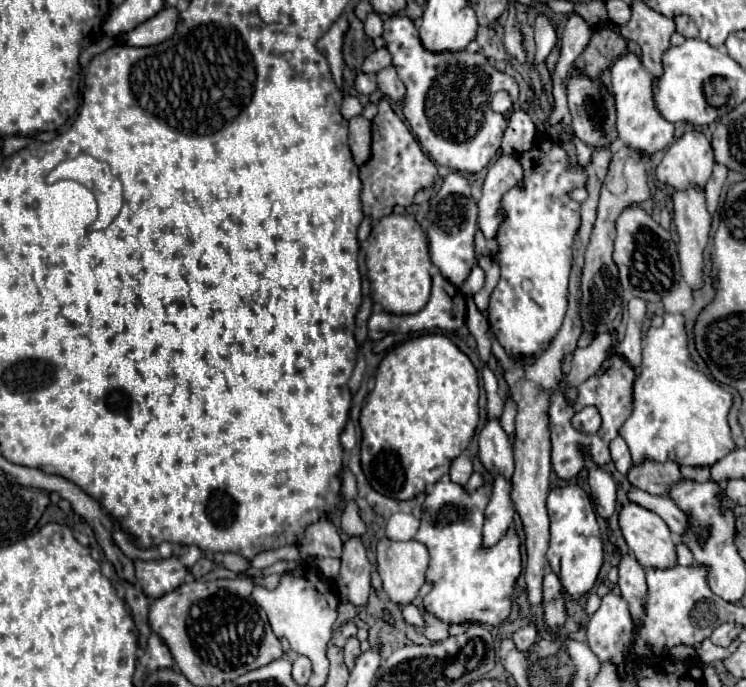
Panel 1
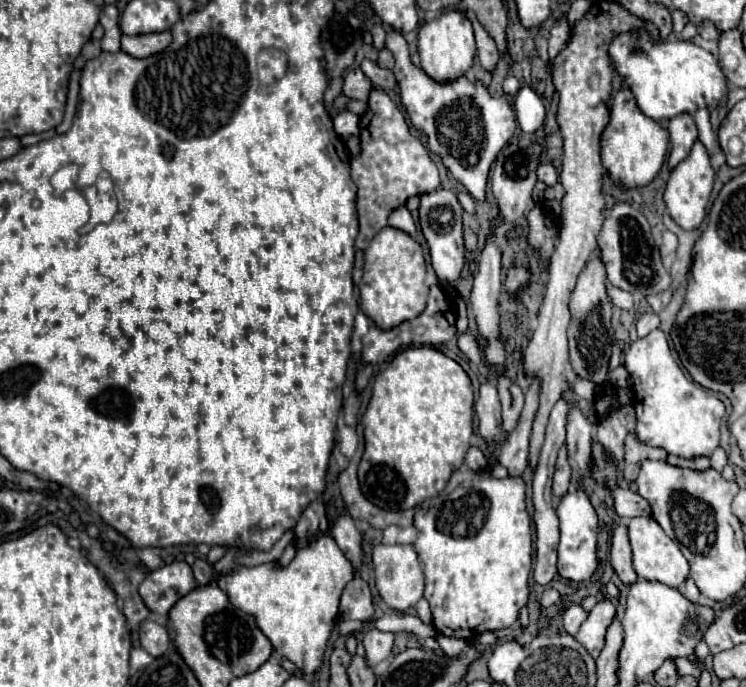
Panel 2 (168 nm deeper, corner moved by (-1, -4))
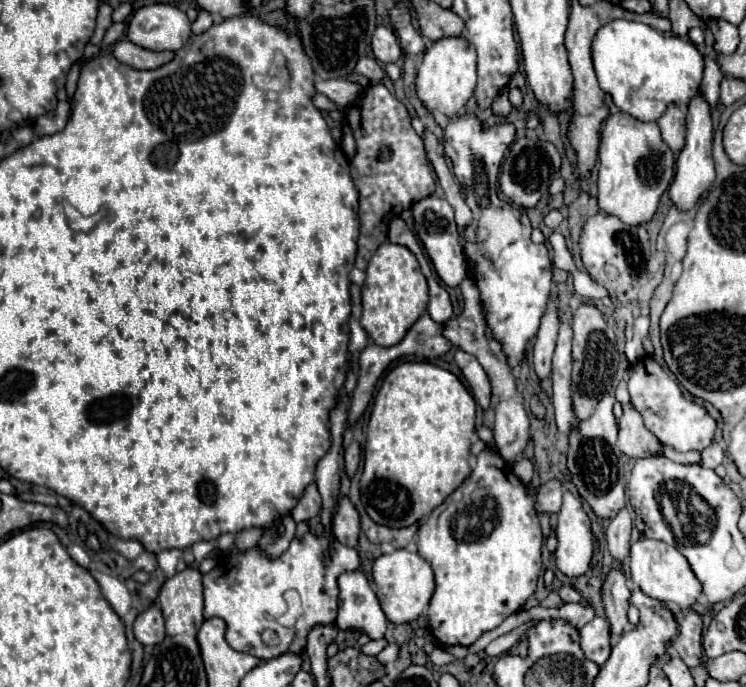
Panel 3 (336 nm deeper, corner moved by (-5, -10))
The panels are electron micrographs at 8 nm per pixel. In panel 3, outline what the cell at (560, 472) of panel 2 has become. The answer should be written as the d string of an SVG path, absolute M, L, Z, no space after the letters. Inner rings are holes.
M551 480L541 486L541 490L535 494L535 508L537 512L559 512L561 508L561 482Z

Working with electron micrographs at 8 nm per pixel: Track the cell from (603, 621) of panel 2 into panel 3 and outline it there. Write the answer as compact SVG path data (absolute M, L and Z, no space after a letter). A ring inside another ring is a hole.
M595 616L579 630L579 634L581 634L581 648L585 656L593 660L597 666L605 664L605 660L611 654L611 636L609 636L607 618Z

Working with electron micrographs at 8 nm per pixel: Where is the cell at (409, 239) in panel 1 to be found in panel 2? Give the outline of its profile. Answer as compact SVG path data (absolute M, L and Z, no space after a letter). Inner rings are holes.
M385 226L365 250L363 282L359 284L359 306L365 316L381 330L391 330L405 320L417 318L427 304L425 258L421 246L405 232Z

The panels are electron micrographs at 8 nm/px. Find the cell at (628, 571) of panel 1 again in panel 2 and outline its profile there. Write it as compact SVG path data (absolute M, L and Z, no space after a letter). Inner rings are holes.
M617 524L613 534L611 534L609 560L611 560L611 566L615 568L617 576L621 578L621 582L633 584L637 580L637 574L635 574L633 562L631 562L631 544L627 538L627 526L625 524Z

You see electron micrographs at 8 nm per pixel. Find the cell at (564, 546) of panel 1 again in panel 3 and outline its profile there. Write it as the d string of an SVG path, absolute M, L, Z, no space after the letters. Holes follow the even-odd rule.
M569 490L563 494L555 532L559 538L559 546L555 550L557 568L571 578L583 576L593 560L593 532L581 500Z

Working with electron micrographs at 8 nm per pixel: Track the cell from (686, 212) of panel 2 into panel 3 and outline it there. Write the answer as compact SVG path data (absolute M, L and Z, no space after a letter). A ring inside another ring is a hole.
M703 94L697 96L695 100L689 102L689 114L687 114L687 136L685 136L685 148L677 156L675 164L675 178L667 190L671 202L679 210L691 210L701 196L713 186L715 180L715 166L713 166L713 156L711 156L711 142L713 142L713 132L711 132L711 114L709 114L709 104L705 102Z

